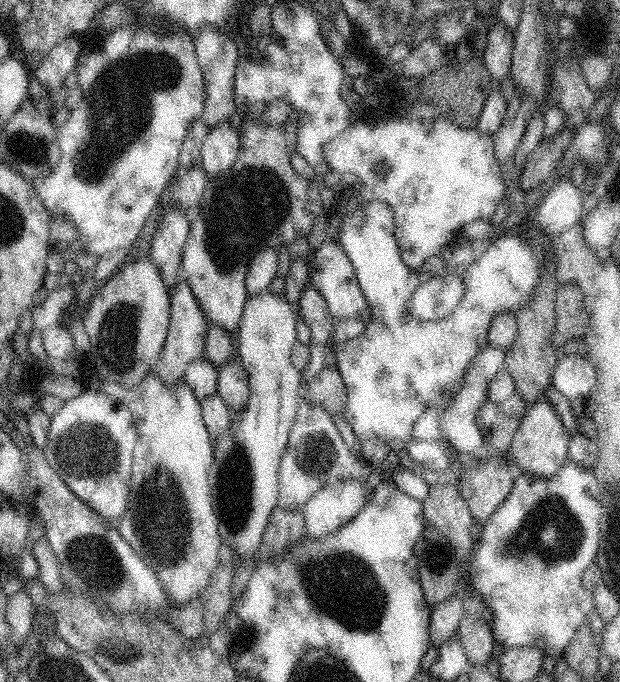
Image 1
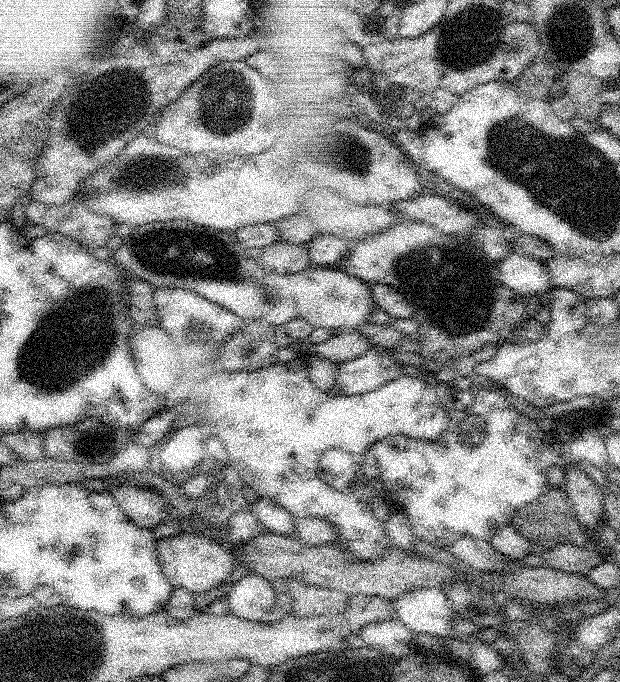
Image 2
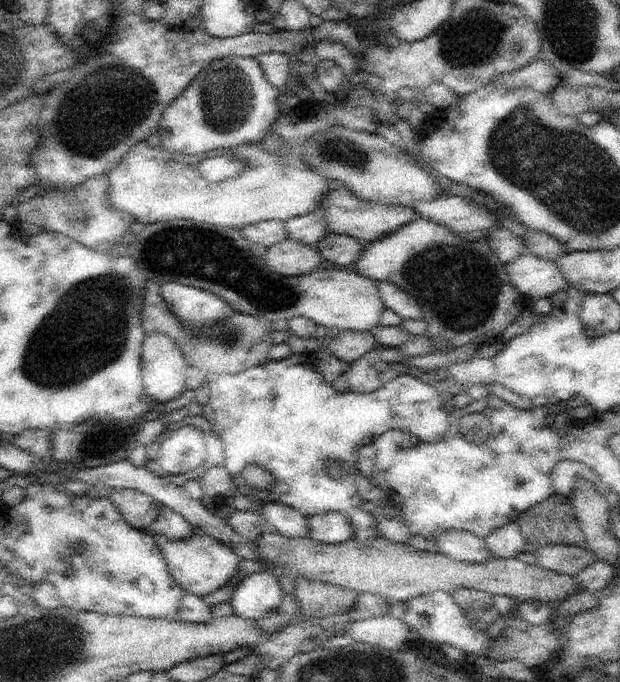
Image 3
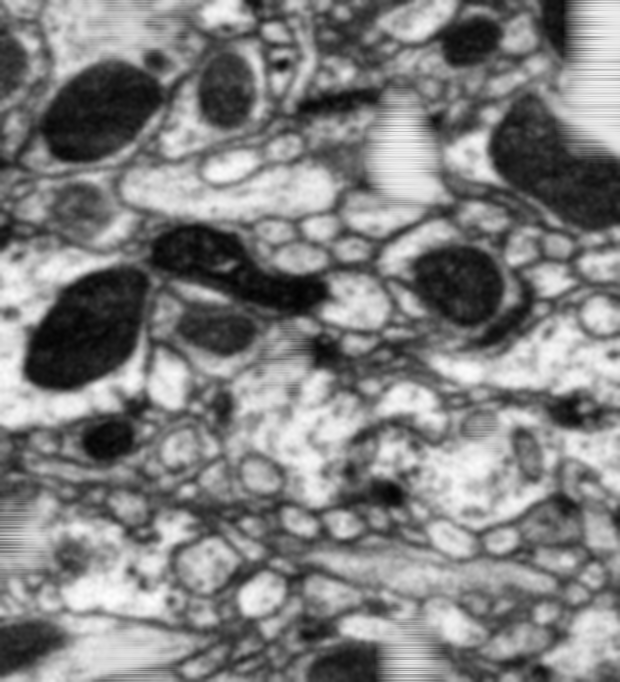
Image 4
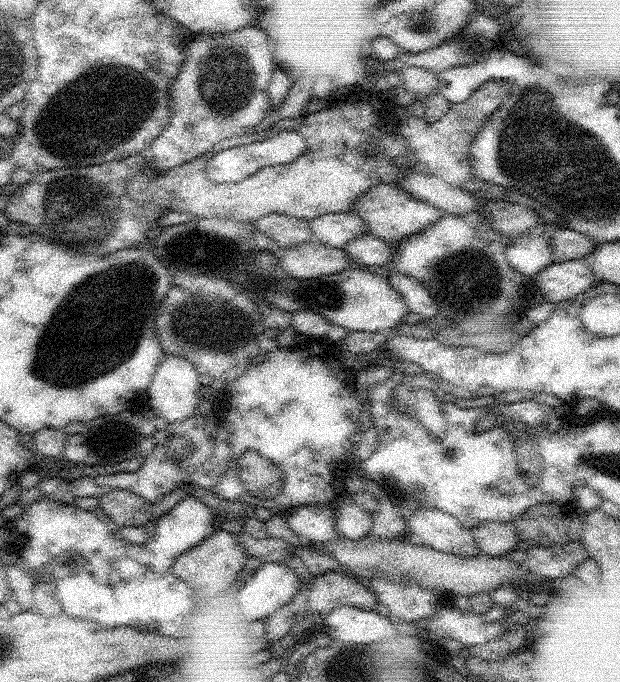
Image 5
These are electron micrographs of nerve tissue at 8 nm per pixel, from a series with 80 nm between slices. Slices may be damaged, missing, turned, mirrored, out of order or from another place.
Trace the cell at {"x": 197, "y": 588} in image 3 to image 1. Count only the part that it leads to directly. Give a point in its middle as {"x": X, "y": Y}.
{"x": 540, "y": 445}

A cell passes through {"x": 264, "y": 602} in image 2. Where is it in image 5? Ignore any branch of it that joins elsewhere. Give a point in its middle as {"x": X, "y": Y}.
{"x": 272, "y": 587}

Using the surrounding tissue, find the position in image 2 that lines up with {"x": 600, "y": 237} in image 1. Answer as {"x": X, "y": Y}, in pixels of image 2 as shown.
{"x": 382, "y": 640}

